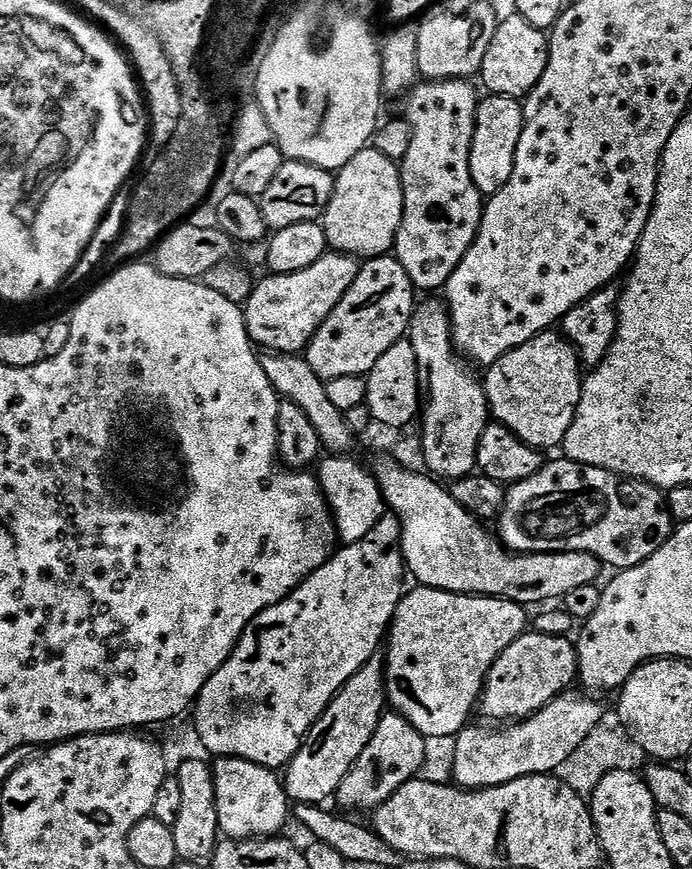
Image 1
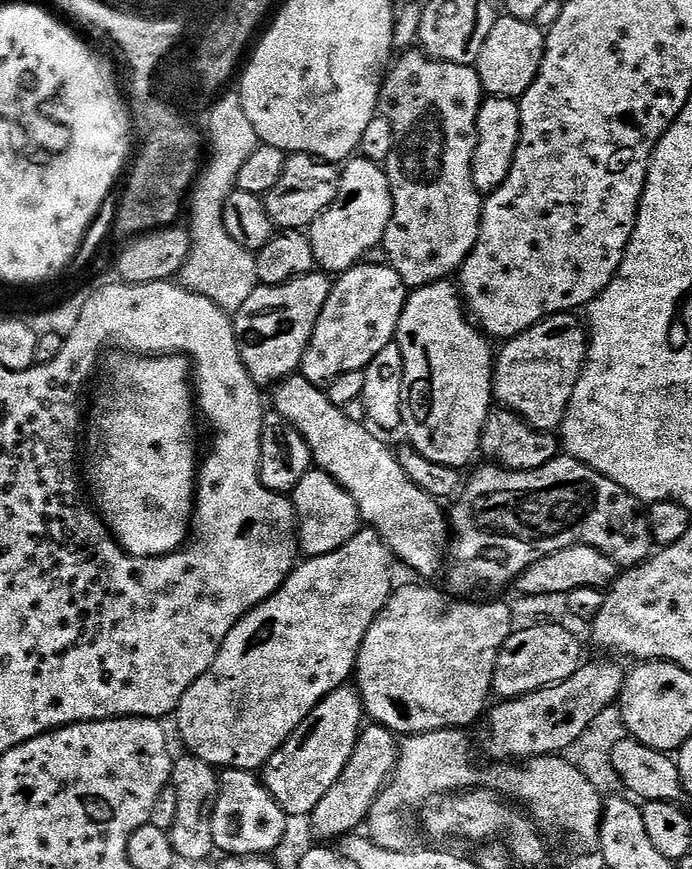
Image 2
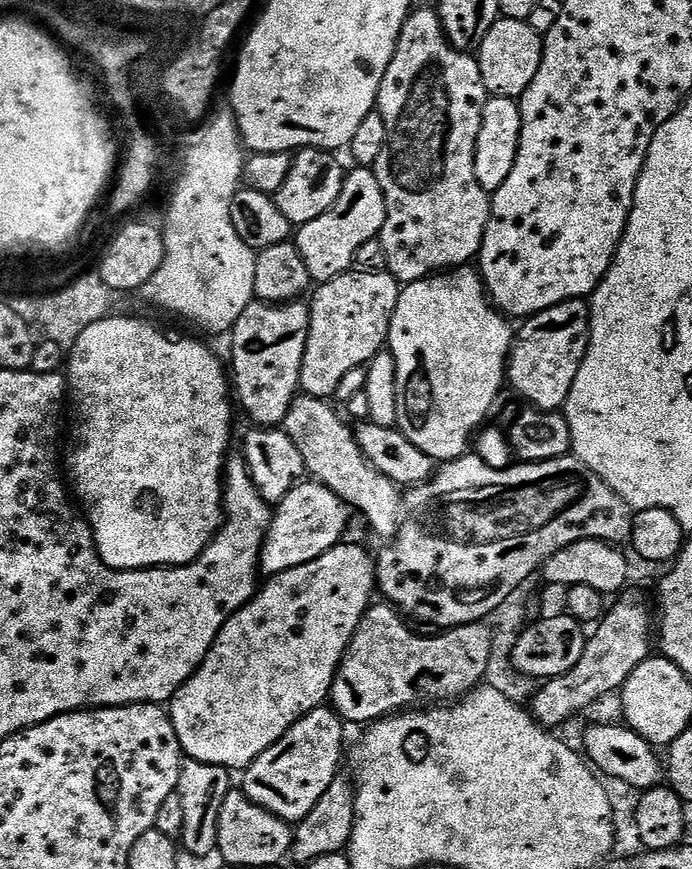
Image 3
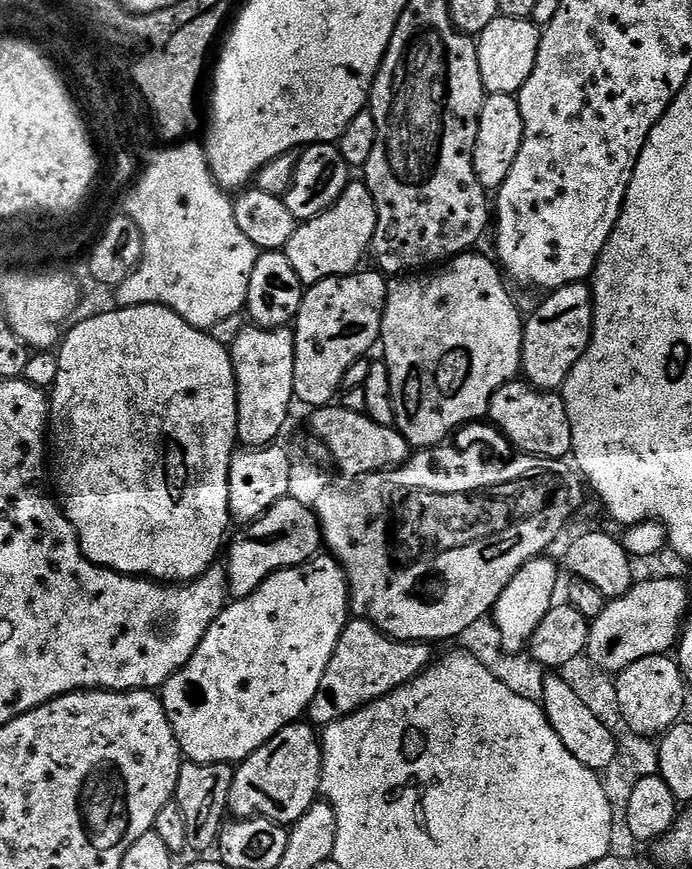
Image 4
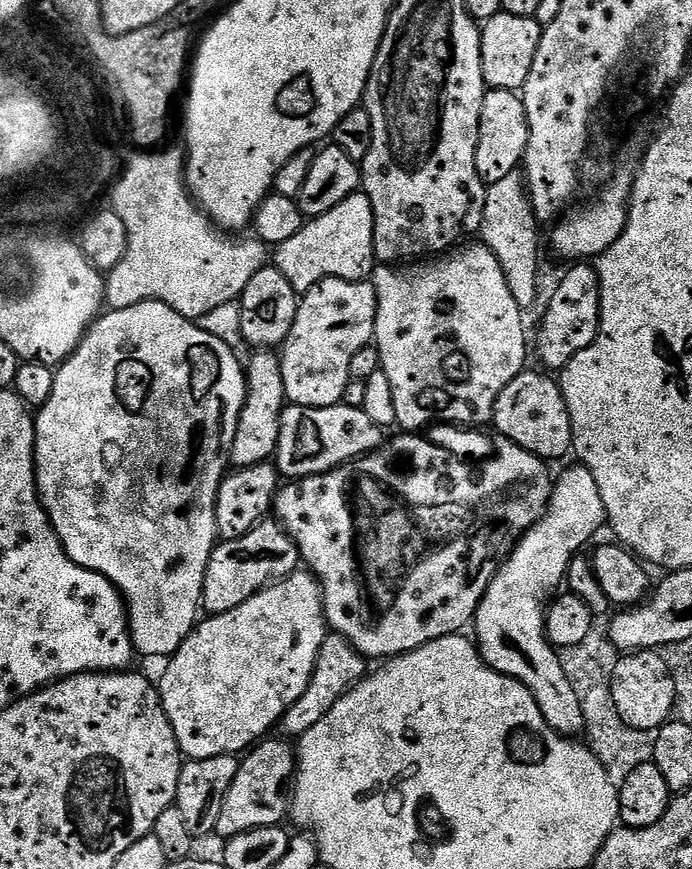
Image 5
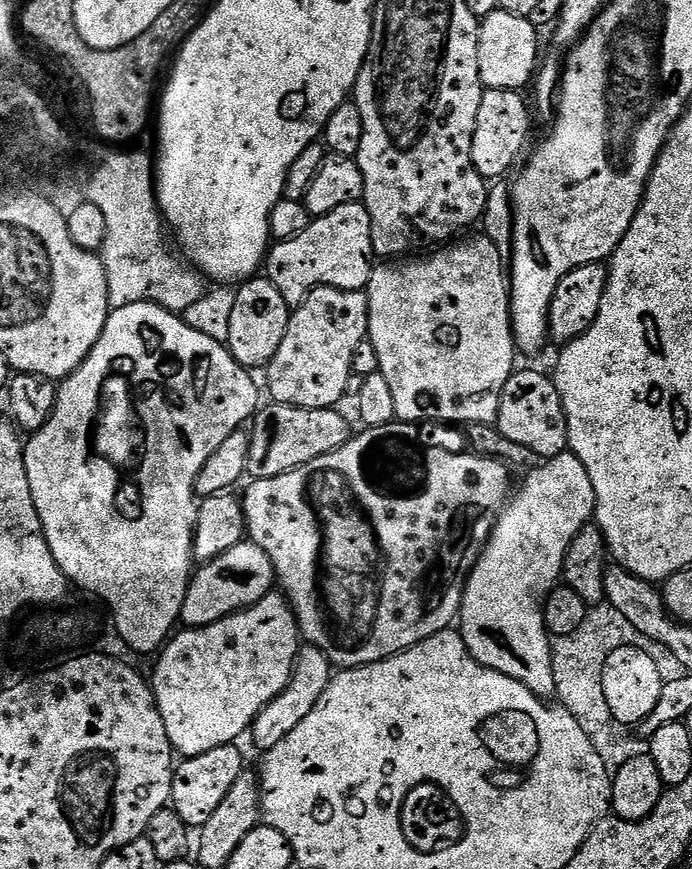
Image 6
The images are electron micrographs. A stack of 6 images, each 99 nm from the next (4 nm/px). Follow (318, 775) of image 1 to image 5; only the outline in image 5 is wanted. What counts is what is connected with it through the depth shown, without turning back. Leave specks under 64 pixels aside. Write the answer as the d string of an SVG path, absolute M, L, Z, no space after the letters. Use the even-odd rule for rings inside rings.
M272 739L259 741L240 760L238 774L234 774L234 782L230 782L230 790L226 790L222 811L218 814L215 831L217 837L231 838L255 828L280 826L285 823L283 820L286 820L290 812L288 787L296 771L296 753L287 739Z

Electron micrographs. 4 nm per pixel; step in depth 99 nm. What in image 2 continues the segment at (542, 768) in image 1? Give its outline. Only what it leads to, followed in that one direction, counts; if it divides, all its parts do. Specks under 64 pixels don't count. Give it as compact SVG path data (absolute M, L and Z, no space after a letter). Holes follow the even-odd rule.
M600 658L604 660L596 660L593 664L588 664L589 662L581 663L579 670L574 673L570 678L566 678L561 684L552 684L548 688L539 688L536 692L531 692L525 696L518 696L514 700L504 700L500 702L500 705L495 708L495 706L489 707L486 712L486 718L481 719L478 724L478 729L480 728L480 744L478 740L478 748L484 752L488 752L489 761L492 762L523 762L526 760L532 760L535 756L555 756L557 754L562 754L571 743L575 742L576 739L581 738L583 732L587 730L588 727L596 720L598 720L599 715L602 714L604 710L608 707L615 705L620 698L620 691L624 685L624 678L626 675L625 669L620 669L618 665L615 664L617 661L612 658Z

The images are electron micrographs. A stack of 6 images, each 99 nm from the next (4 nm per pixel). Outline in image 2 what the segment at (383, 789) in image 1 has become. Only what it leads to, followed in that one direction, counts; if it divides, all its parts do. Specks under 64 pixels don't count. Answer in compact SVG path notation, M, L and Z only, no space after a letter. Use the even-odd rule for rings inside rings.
M375 722L363 729L354 746L354 754L350 754L350 762L346 762L346 770L338 774L338 782L322 794L322 802L314 806L310 813L312 832L320 842L336 842L341 836L350 836L356 828L367 821L370 810L374 806L376 796L383 790L386 781L396 771L396 763L400 757L401 741L397 733L384 728Z

